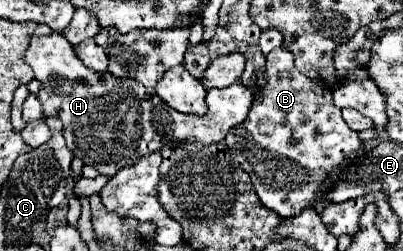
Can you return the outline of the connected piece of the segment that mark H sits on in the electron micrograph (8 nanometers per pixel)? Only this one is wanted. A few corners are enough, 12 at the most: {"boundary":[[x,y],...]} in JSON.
{"boundary":[[50,26],[24,60],[44,118],[108,178],[164,146],[222,142],[254,96],[212,88],[204,116],[94,72]]}

